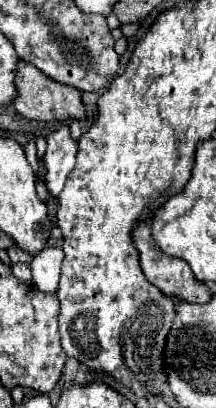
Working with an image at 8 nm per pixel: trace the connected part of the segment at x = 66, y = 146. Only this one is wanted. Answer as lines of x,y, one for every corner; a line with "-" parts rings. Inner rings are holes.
67,126
47,136
47,152
43,156
43,162
47,168
45,186
53,198
61,194
65,180
75,166
75,156
77,156
77,142
71,140

